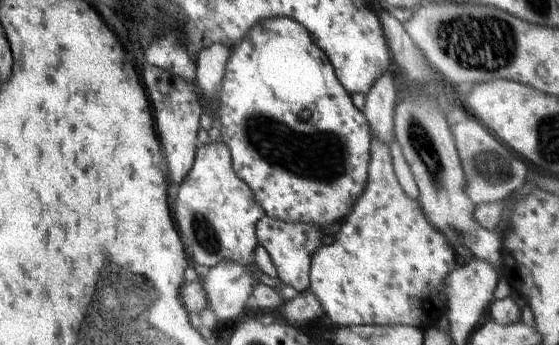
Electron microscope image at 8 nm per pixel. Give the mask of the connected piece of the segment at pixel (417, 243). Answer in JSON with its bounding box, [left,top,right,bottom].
[308,136,459,329]

